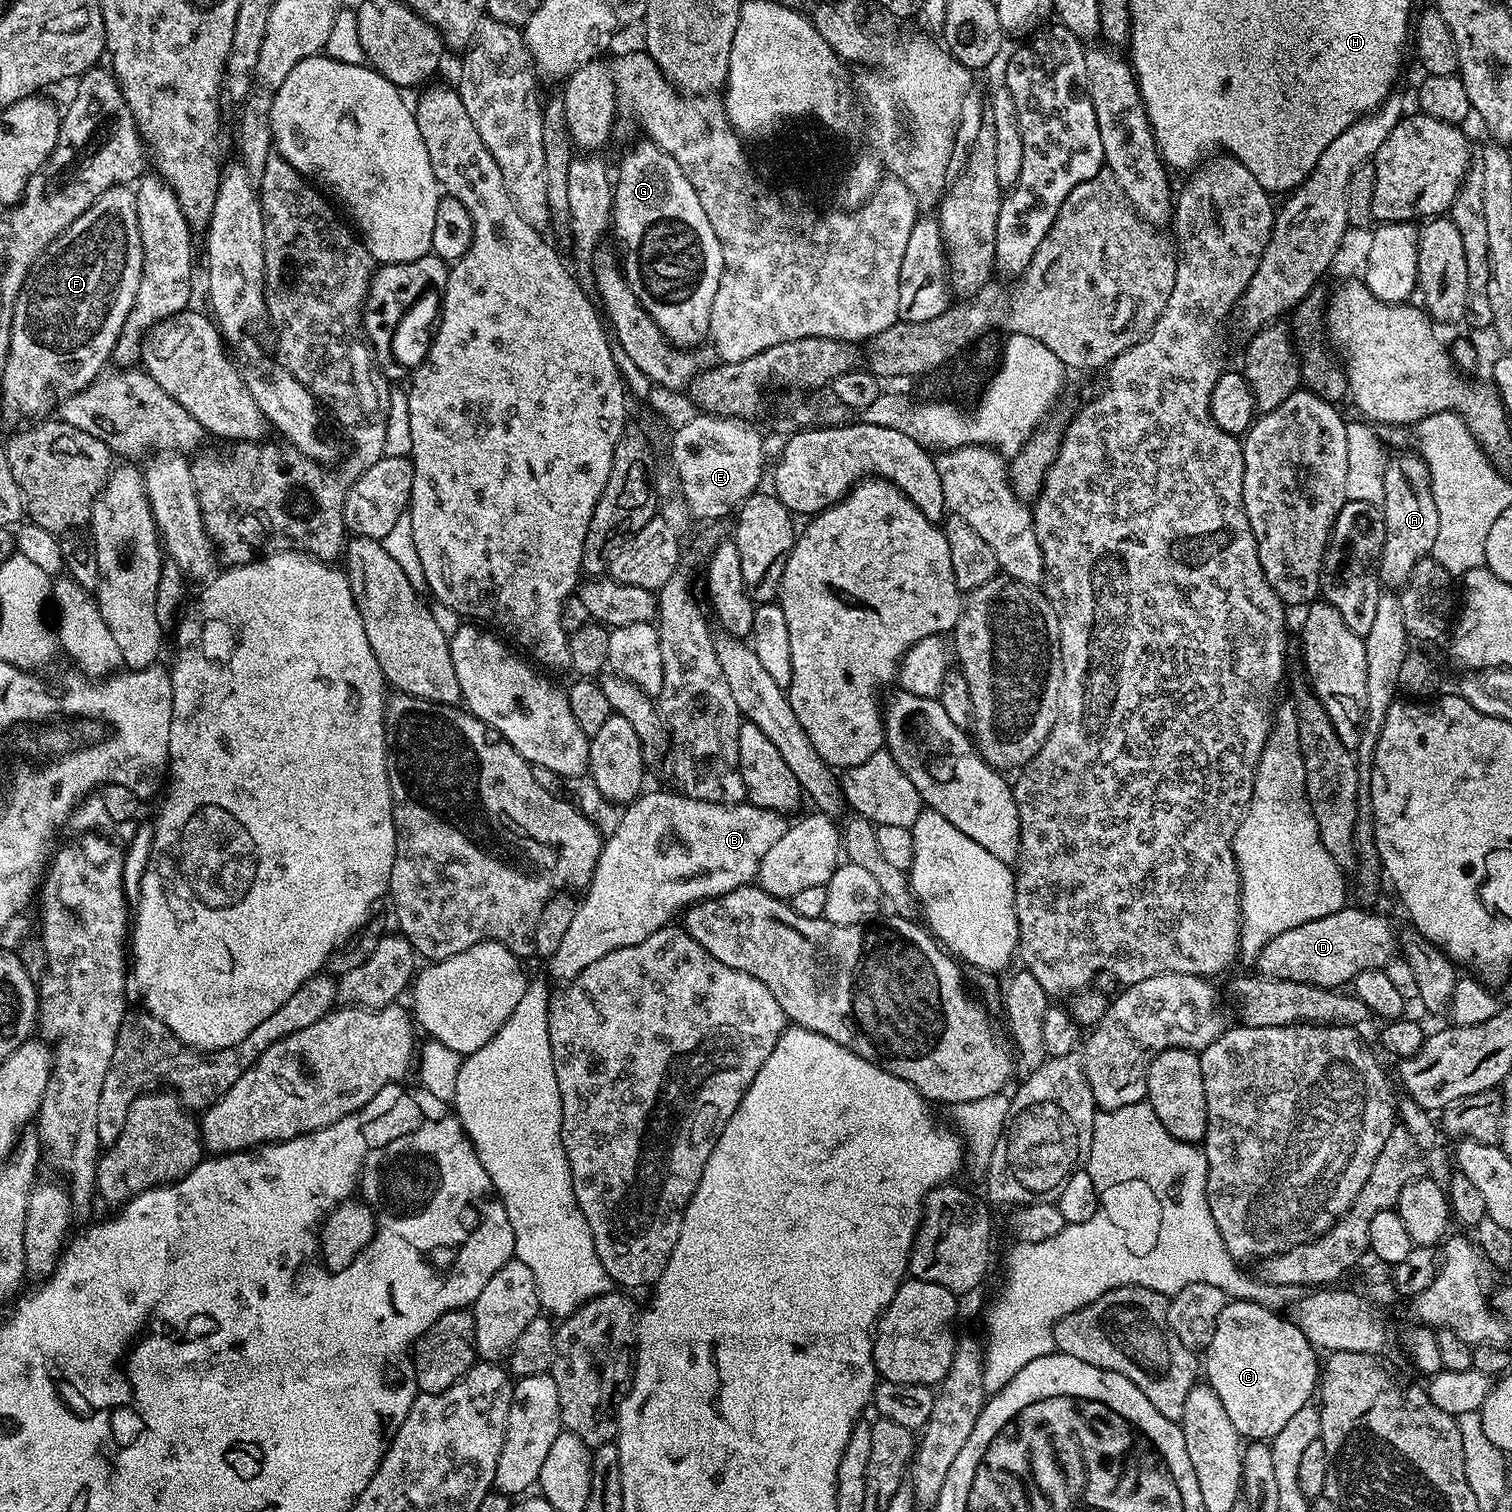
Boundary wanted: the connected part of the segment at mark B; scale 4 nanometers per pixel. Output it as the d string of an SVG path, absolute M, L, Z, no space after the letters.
M679 791L648 792L640 795L623 809L620 821L612 832L612 837L603 841L600 857L582 899L576 905L574 918L570 918L570 926L562 938L562 946L547 957L547 975L553 981L567 982L572 980L590 962L598 962L606 954L619 948L634 946L642 942L642 938L650 938L660 928L669 927L672 920L685 910L703 900L712 900L722 894L730 894L730 890L738 890L744 884L752 884L756 872L760 868L762 858L786 834L789 821L779 812L771 812L769 808L759 808L751 802L738 804L715 804L702 802Z

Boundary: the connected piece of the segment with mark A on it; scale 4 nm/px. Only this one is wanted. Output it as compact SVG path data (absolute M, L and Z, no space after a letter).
M1412 452L1393 455L1384 475L1384 545L1378 573L1383 587L1388 590L1403 589L1414 566L1431 557L1434 541L1438 539L1438 506L1434 506L1428 464L1423 456Z

